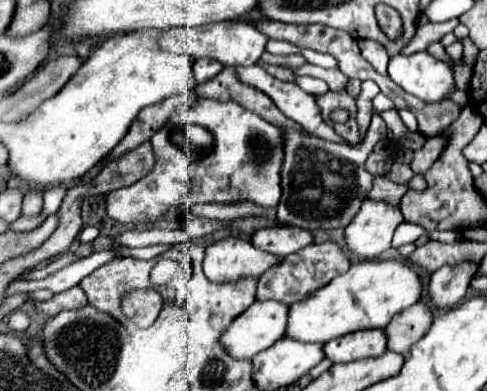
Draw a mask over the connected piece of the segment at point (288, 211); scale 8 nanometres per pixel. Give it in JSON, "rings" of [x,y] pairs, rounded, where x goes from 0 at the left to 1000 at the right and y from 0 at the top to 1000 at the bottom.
{"rings":[[[778,292],[766,297],[766,322],[741,379],[688,368],[643,343],[618,343],[598,327],[581,327],[585,358],[585,414],[577,440],[581,501],[569,527],[569,563],[589,578],[626,588],[688,588],[708,583],[741,517],[758,501],[766,445],[749,435],[749,409],[766,389],[766,373],[795,343],[795,322]]]}

